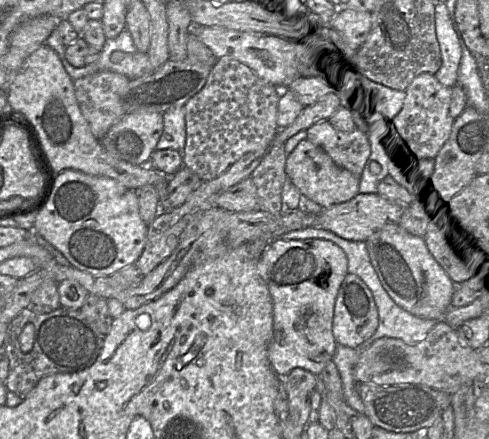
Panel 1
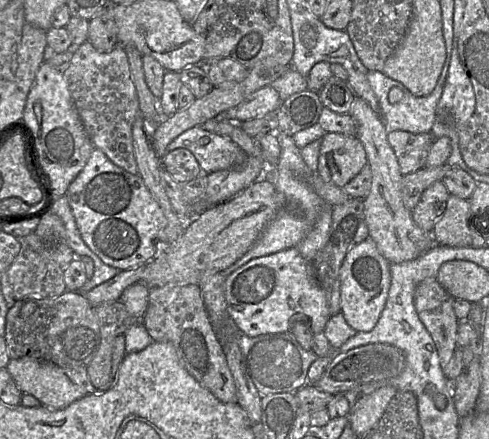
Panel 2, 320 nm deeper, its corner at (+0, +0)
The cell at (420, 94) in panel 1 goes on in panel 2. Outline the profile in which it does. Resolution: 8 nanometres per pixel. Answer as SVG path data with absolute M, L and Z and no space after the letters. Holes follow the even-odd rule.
M396 130L387 134L387 140L398 160L400 172L405 176L425 167L435 138L431 132L413 134Z

